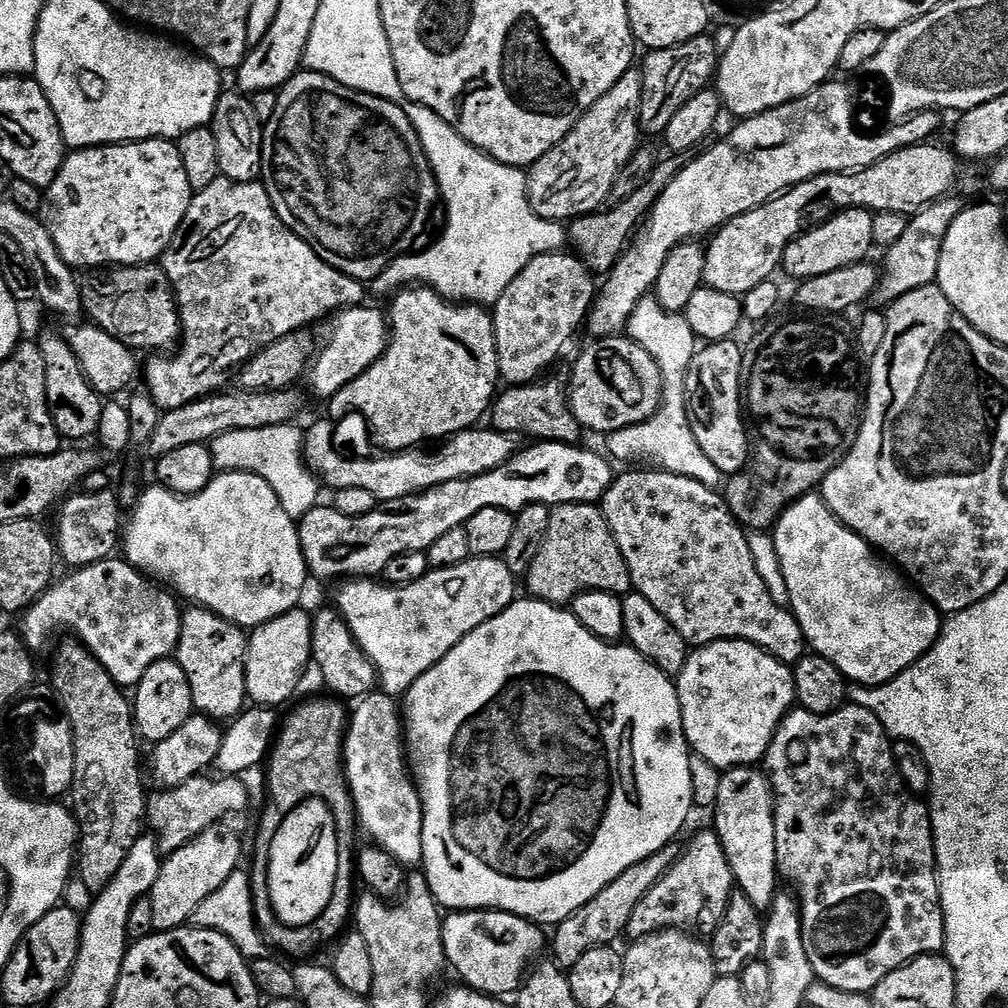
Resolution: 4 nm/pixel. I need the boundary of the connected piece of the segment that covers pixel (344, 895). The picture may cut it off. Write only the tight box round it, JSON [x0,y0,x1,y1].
[248,698,358,910]

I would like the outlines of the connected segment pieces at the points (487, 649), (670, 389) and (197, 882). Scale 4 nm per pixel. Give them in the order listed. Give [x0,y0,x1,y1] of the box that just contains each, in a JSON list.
[[402,598,694,926],[607,294,722,488],[150,827,240,932]]

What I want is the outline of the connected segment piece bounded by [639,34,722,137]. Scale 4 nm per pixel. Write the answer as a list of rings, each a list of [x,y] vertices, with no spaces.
[[[705,34],[690,38],[690,42],[682,42],[673,48],[657,48],[649,51],[644,60],[644,68],[639,69],[642,78],[642,102],[640,103],[640,126],[645,133],[659,137],[670,126],[670,118],[694,98],[694,94],[705,91],[713,83],[716,69],[720,63],[722,53],[716,48],[715,39],[711,35]]]

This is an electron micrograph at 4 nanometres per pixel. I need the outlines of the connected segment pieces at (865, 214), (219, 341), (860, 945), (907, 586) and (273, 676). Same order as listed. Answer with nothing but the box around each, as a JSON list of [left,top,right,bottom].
[[782,208,874,282],[142,179,366,413],[766,703,944,993],[774,494,942,686],[244,607,313,706]]

